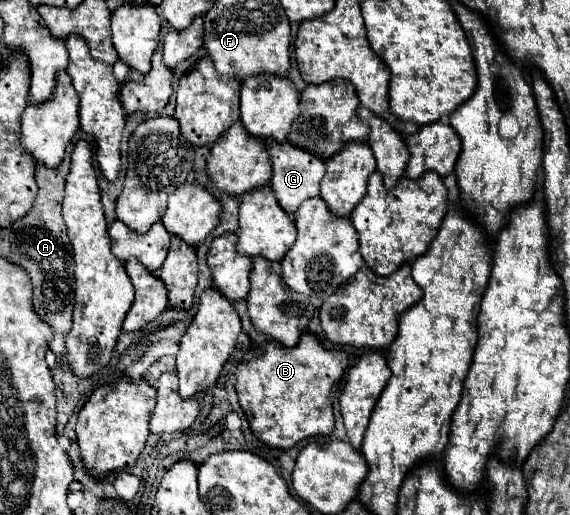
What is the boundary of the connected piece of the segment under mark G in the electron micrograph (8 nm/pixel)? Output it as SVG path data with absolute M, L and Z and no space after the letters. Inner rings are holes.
M284 140L284 144L280 144L280 148L268 148L268 152L272 154L272 190L280 202L280 206L288 212L294 214L296 208L312 198L318 196L320 192L320 180L326 172L326 164L322 160L316 160L316 156L308 156L308 152L304 152L302 148L292 148L292 144L288 144L288 140Z

